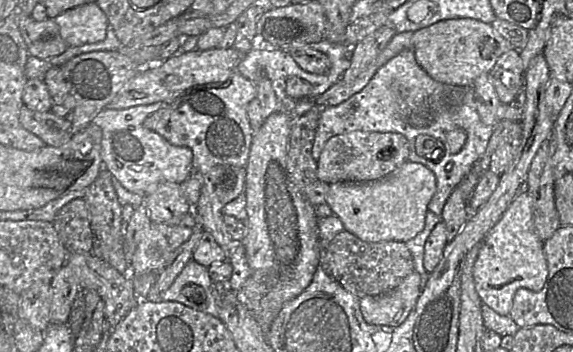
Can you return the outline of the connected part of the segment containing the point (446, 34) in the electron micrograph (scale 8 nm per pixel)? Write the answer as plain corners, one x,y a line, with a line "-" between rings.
472,18
440,21
413,34
412,50
417,63
432,79
449,86
473,88
475,80
488,74
499,57
511,49
492,24

